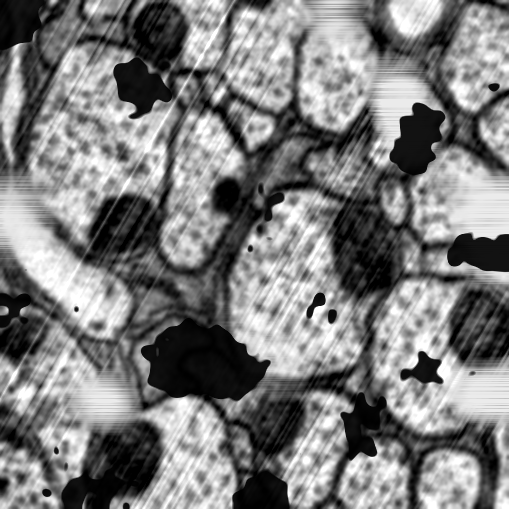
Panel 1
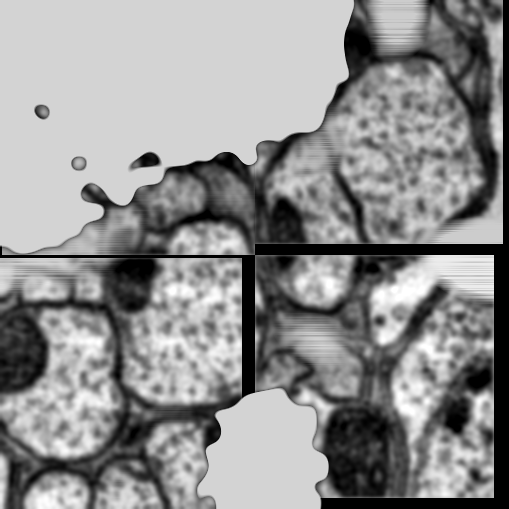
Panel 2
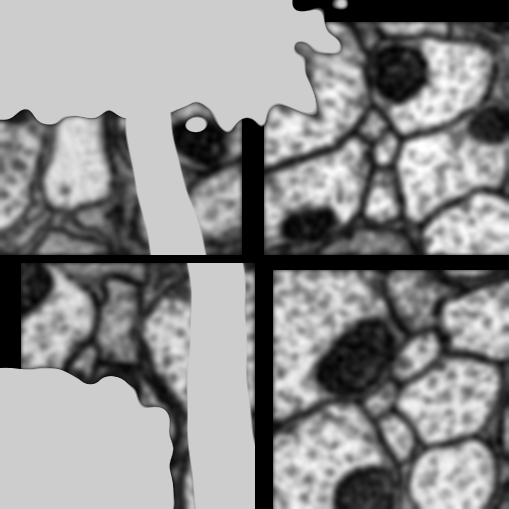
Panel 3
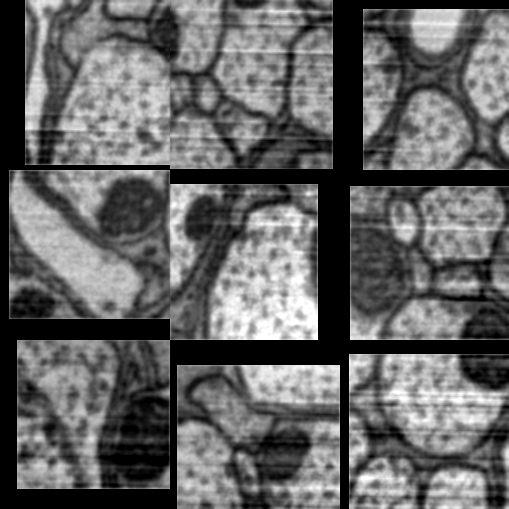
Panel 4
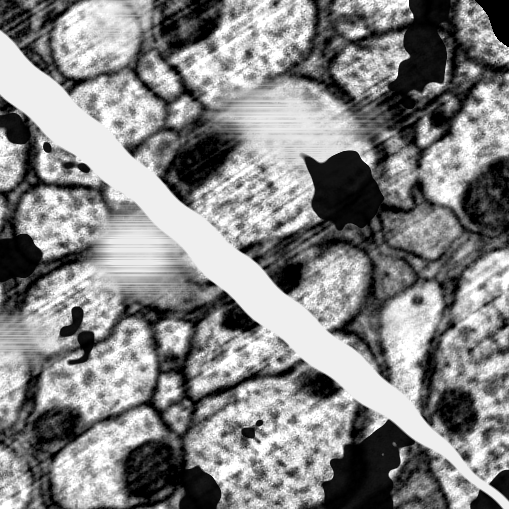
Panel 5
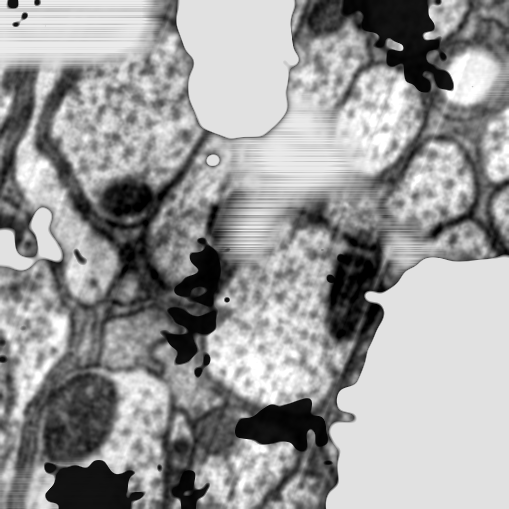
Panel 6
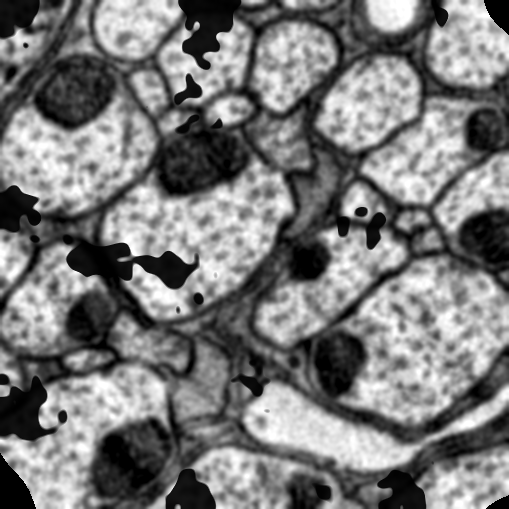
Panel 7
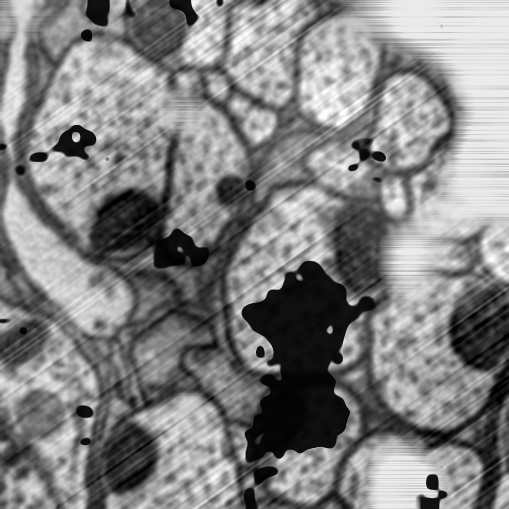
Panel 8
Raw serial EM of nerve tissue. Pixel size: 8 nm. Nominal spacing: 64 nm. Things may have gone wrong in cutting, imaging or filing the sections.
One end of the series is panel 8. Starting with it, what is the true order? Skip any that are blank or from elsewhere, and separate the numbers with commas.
8, 1, 4, 7, 3, 6, 5, 2

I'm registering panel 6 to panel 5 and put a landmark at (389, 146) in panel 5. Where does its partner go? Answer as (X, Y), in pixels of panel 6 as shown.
(203, 394)

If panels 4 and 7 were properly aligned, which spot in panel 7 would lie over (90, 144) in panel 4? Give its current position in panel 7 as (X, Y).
(436, 372)

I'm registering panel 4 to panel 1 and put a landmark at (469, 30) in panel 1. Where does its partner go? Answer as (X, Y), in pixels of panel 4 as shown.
(492, 39)

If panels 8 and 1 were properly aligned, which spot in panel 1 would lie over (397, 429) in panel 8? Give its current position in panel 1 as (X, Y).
(397, 429)

